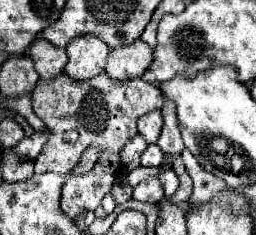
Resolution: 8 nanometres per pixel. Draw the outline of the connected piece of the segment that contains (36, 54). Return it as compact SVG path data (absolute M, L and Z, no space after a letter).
M43 37L35 39L35 43L29 47L29 55L35 63L39 77L45 81L61 75L65 65L67 65L65 49L59 49L55 45L47 43L47 39L43 39Z

